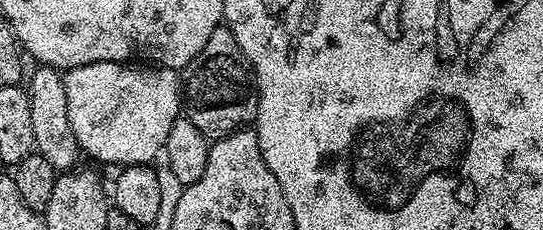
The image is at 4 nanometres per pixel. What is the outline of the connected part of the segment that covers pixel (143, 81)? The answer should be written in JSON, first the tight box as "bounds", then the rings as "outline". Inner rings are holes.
{"bounds":[63,62,182,168],"outline":[[[99,62],[82,64],[63,75],[66,88],[66,112],[70,112],[70,128],[78,140],[81,151],[96,162],[109,162],[115,168],[143,166],[151,158],[160,158],[166,136],[182,114],[182,78],[179,73],[155,64],[132,62]]]}

